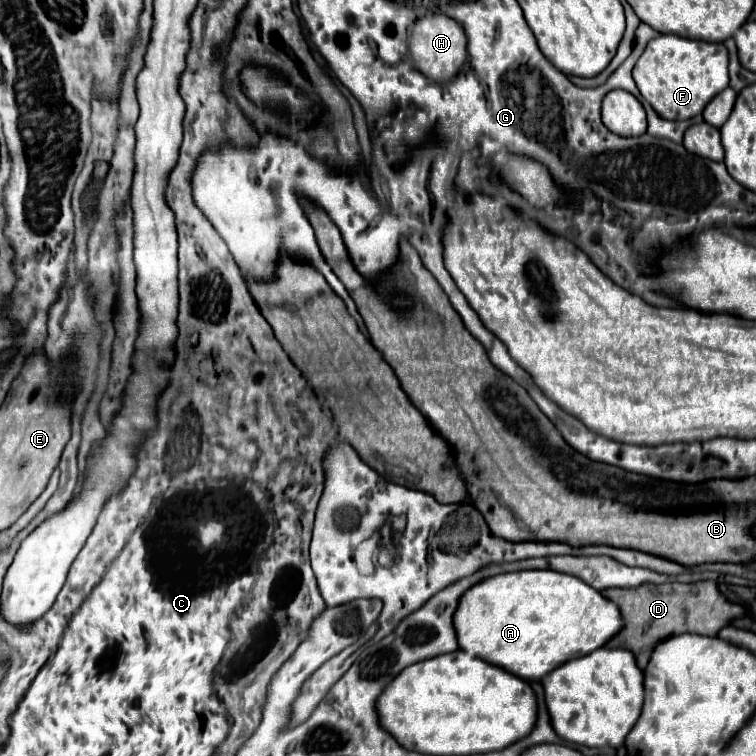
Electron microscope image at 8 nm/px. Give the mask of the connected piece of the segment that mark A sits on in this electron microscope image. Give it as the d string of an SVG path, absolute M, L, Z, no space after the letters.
M552 569L516 571L490 577L484 583L480 581L468 593L464 593L454 613L454 627L458 633L460 649L466 653L498 665L526 681L542 681L556 667L604 647L616 633L620 633L620 625L624 625L624 621L620 621L618 611L620 609L616 609L612 601L608 601L596 589L588 587L578 577Z

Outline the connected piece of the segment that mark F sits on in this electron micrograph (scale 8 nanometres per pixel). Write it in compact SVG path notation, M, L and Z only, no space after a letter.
M678 35L652 39L634 67L634 81L654 111L670 121L690 119L728 87L728 49L722 43L694 41Z

